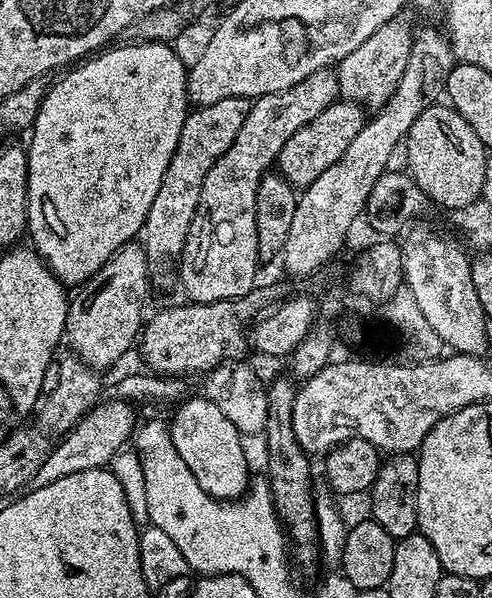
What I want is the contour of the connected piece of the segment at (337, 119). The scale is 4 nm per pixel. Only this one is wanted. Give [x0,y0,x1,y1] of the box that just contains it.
[276,99,367,189]

